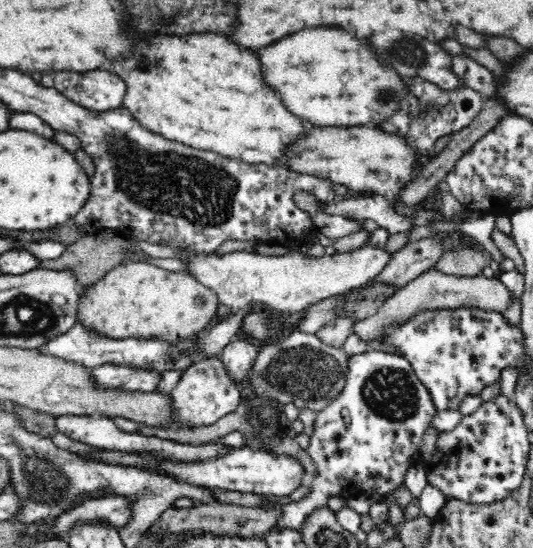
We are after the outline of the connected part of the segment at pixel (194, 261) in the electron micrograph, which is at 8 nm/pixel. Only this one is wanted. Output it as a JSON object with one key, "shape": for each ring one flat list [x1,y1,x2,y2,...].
{"shape":[[359,248,355,252,321,256,321,258,305,258,301,254,285,254,285,256,259,256,247,252,231,252,225,256,209,254,209,256,189,256,185,262,189,264,189,274,195,276,201,284,213,288,219,296,219,304,227,306,227,314,235,316,251,302,265,304,271,310,301,314,309,306,317,306,337,296,347,296,353,290,361,288,369,278,379,274,389,262,389,252,385,248]]}

